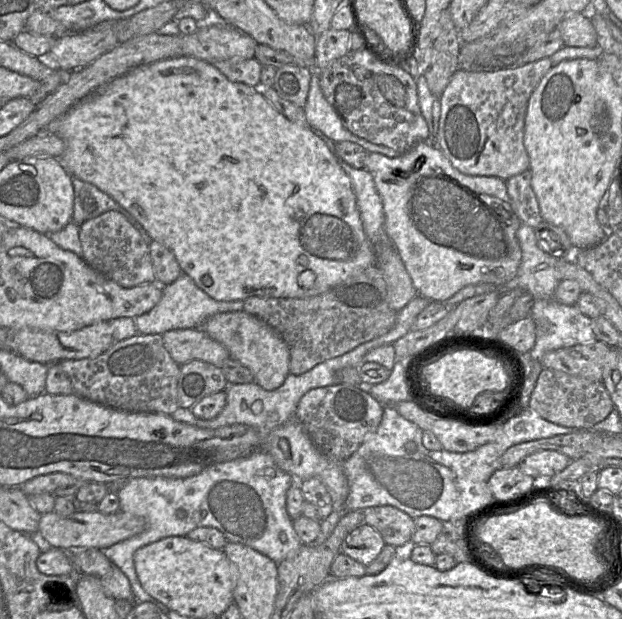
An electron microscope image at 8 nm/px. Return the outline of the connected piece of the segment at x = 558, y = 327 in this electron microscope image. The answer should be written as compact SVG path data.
M522 223L517 231L517 238L522 251L522 259L516 275L503 285L488 283L471 284L463 287L447 301L440 301L450 307L474 296L486 294L496 289L523 290L533 296L530 317L536 327L536 340L530 353L534 359L540 359L546 352L586 344L596 340L592 329L592 319L579 311L575 305L561 304L555 300L555 290L559 284L557 257L542 251L536 242L534 228Z

